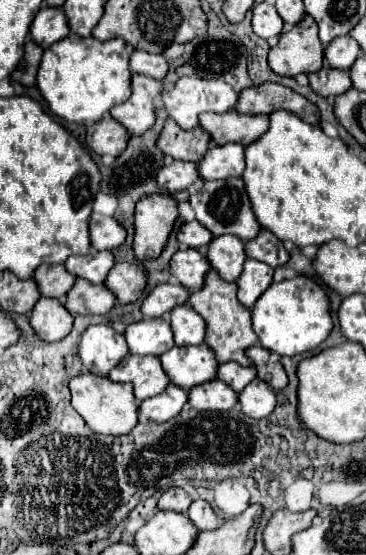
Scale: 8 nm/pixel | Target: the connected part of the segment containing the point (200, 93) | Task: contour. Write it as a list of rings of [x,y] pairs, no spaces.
[[[179,78],[171,90],[163,92],[163,108],[183,130],[197,126],[201,112],[227,112],[235,106],[237,92],[221,80]]]

